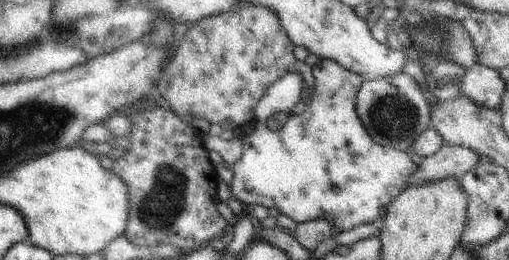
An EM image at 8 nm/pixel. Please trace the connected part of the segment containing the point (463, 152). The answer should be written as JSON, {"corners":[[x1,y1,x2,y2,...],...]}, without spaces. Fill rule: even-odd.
{"corners":[[441,146,435,155,423,159,406,187,423,185,429,181,443,181,449,177,463,177,467,171,480,164,480,157,469,147]]}

